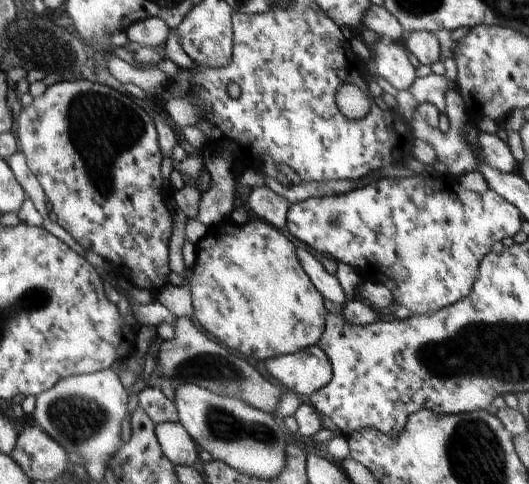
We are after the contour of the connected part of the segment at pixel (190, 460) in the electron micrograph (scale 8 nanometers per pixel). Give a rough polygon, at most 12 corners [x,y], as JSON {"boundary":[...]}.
{"boundary":[[180,423],[155,427],[173,465],[193,467],[200,449]]}

